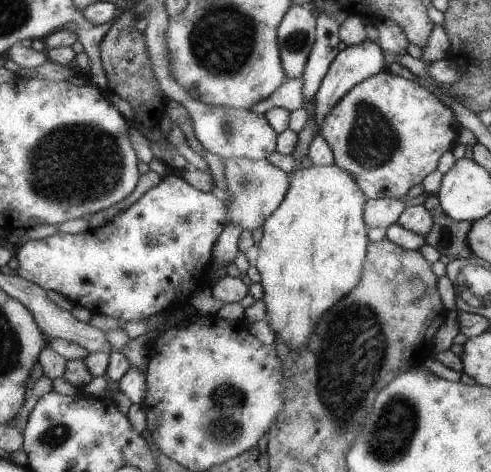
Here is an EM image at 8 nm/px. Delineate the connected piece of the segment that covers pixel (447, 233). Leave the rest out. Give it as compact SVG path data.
M428 194L422 205L430 212L433 221L429 232L424 236L426 244L433 246L441 256L446 256L449 260L467 258L473 254L466 240L470 223L448 217L442 211L435 194Z

